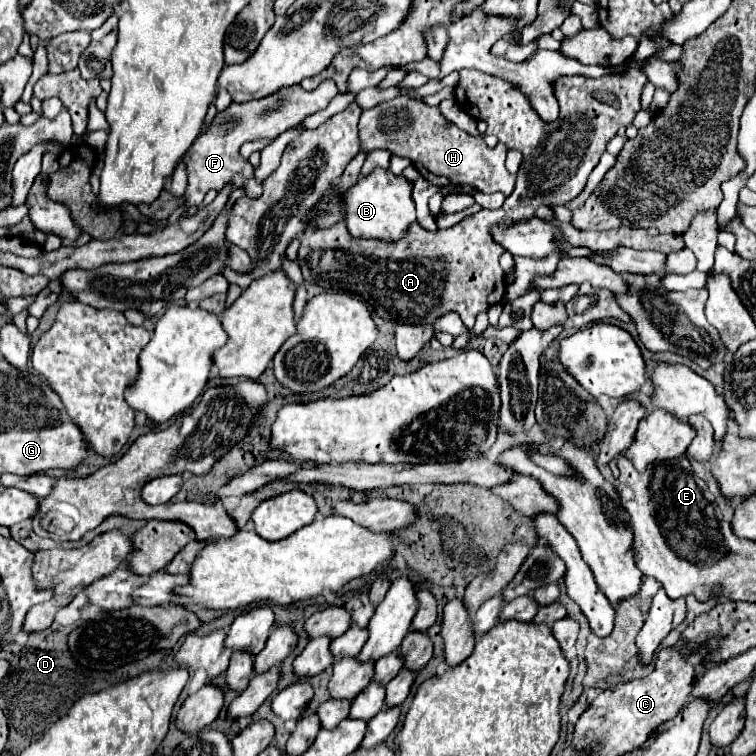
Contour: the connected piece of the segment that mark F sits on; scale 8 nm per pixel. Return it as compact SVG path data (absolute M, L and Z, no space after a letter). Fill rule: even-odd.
M324 80L316 90L304 90L300 84L280 88L278 92L264 96L260 100L250 100L244 104L232 102L224 112L218 112L210 128L204 128L194 140L192 148L184 154L184 162L188 166L188 186L185 190L186 202L179 206L168 218L169 224L179 222L184 210L190 206L200 206L208 190L220 190L226 182L234 182L240 188L248 178L252 178L254 168L248 160L244 160L238 150L244 142L260 140L260 138L276 138L284 130L304 122L314 112L328 106L328 102L338 94L334 80Z

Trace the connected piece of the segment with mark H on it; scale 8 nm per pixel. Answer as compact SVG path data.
M398 96L394 100L382 102L360 116L360 140L362 148L376 150L384 148L398 156L408 156L416 170L436 186L464 186L470 184L480 192L504 192L506 196L514 190L516 175L505 168L506 144L488 148L482 138L474 138L460 130L456 124L448 122L438 108L426 106L420 100Z

